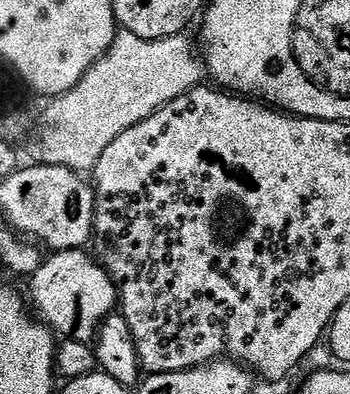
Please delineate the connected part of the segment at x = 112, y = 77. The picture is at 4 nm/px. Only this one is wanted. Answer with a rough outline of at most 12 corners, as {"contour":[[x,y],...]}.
{"contour":[[117,31],[39,113],[31,159],[95,169],[102,150],[205,79],[187,35]]}

